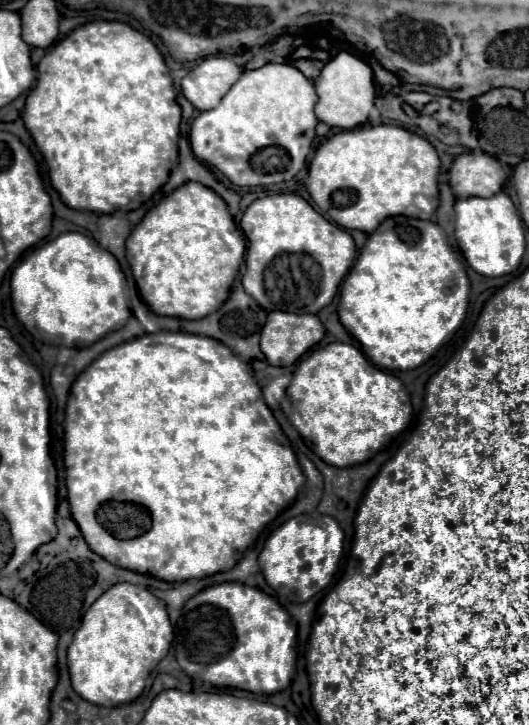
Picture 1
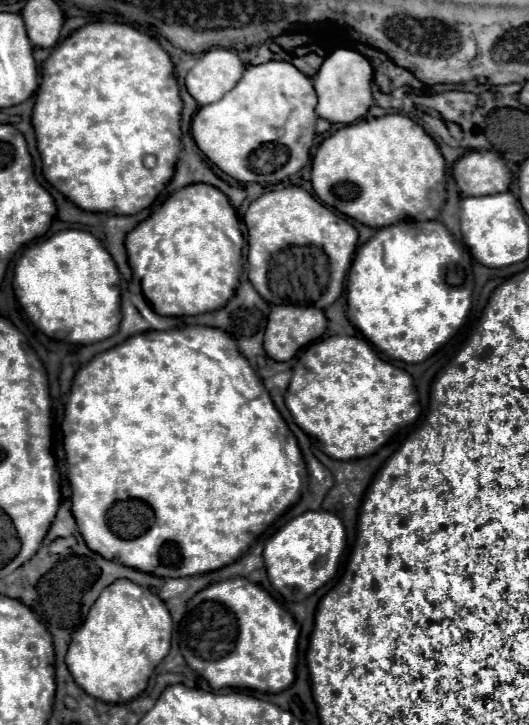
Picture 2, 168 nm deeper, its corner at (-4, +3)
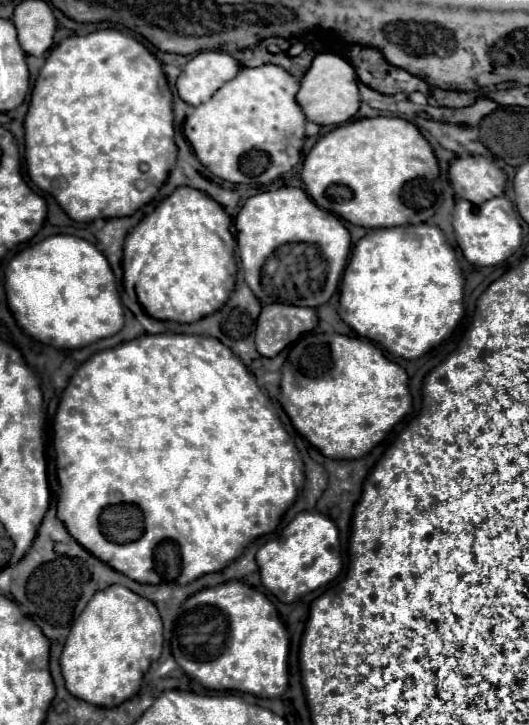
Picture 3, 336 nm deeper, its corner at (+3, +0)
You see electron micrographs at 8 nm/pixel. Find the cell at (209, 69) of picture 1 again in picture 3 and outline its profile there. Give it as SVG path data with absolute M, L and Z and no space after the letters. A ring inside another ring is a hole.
M201 51L183 67L177 77L177 93L189 105L201 105L239 73L241 65L229 53Z

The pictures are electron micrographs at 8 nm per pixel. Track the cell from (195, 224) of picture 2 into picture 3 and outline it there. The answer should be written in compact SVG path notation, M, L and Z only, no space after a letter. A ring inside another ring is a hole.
M177 187L125 237L122 258L123 278L121 281L116 279L118 293L120 287L124 288L141 303L146 313L164 323L167 321L179 325L193 323L205 315L215 313L229 299L237 279L236 241L229 229L231 224L232 219L225 213L225 209L217 201L213 201L207 193L201 193L191 187Z

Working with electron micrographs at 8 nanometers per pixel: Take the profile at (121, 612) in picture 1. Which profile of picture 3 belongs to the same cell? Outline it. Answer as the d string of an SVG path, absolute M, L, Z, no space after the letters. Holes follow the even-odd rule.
M111 585L93 595L85 611L75 619L69 631L69 637L61 653L61 673L65 679L65 687L69 689L71 695L91 705L117 707L139 691L143 673L151 667L153 661L161 657L161 649L163 649L163 623L157 607L149 599L139 597L137 593L133 593L123 585Z

